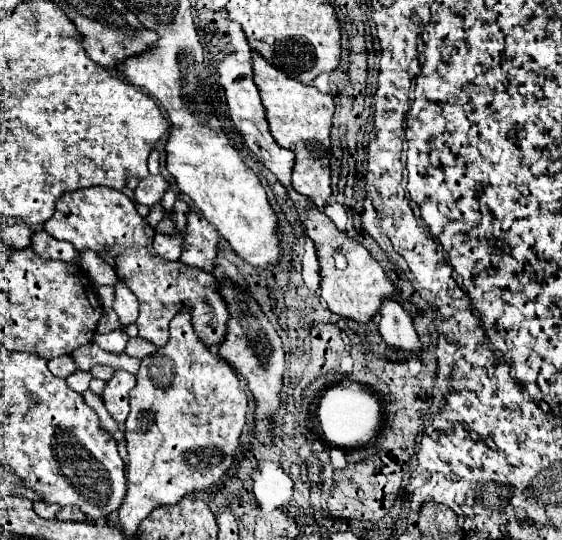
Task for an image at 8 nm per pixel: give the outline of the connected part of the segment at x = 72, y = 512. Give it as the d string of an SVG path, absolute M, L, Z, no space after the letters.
M64 506L64 508L56 514L56 518L60 518L60 520L76 520L76 522L84 522L84 520L86 520L86 516L82 514L82 510L76 508L76 506Z

